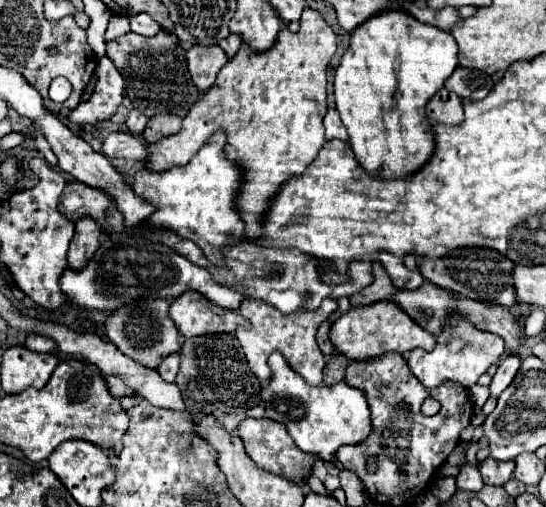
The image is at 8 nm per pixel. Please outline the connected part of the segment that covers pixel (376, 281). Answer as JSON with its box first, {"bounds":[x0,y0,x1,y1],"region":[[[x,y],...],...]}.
{"bounds":[349,262,399,306],"region":[[[373,262],[373,282],[371,282],[371,286],[363,288],[359,294],[353,294],[349,300],[351,300],[353,306],[373,304],[375,300],[387,300],[389,294],[395,294],[395,292],[399,292],[399,288],[389,278],[385,266],[381,262]]]}

